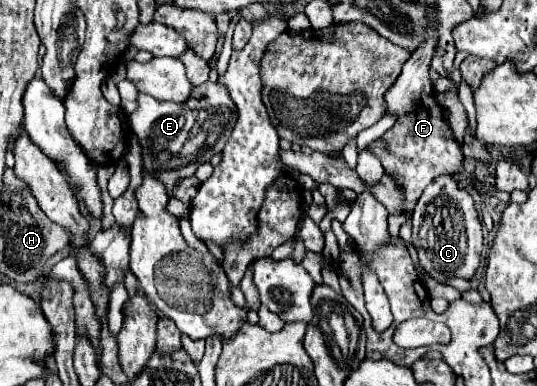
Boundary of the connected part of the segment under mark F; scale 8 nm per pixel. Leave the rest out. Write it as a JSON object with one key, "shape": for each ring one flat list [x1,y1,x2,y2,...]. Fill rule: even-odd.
{"shape":[[434,23,428,27,426,35,430,35,426,43,422,43,412,53,408,63,404,63,400,77,386,93,386,113,394,115,396,119,394,125,382,137,372,141,368,147,372,155,380,159,380,163,384,165,384,171,390,177,396,177,404,183,404,191,408,197,406,199,408,209,420,199,422,191,430,183,434,183,434,179,438,179,438,175,458,175,464,171,462,145,454,139,454,133,450,131,446,109,434,101,434,87,428,79,430,59,436,47],[424,101,428,105,424,105]]}

